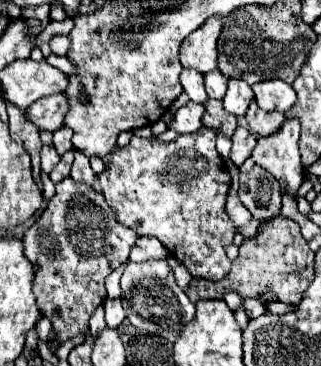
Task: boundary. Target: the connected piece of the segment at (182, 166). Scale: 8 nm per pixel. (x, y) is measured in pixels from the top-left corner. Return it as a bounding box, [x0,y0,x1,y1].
[98,129,258,281]

